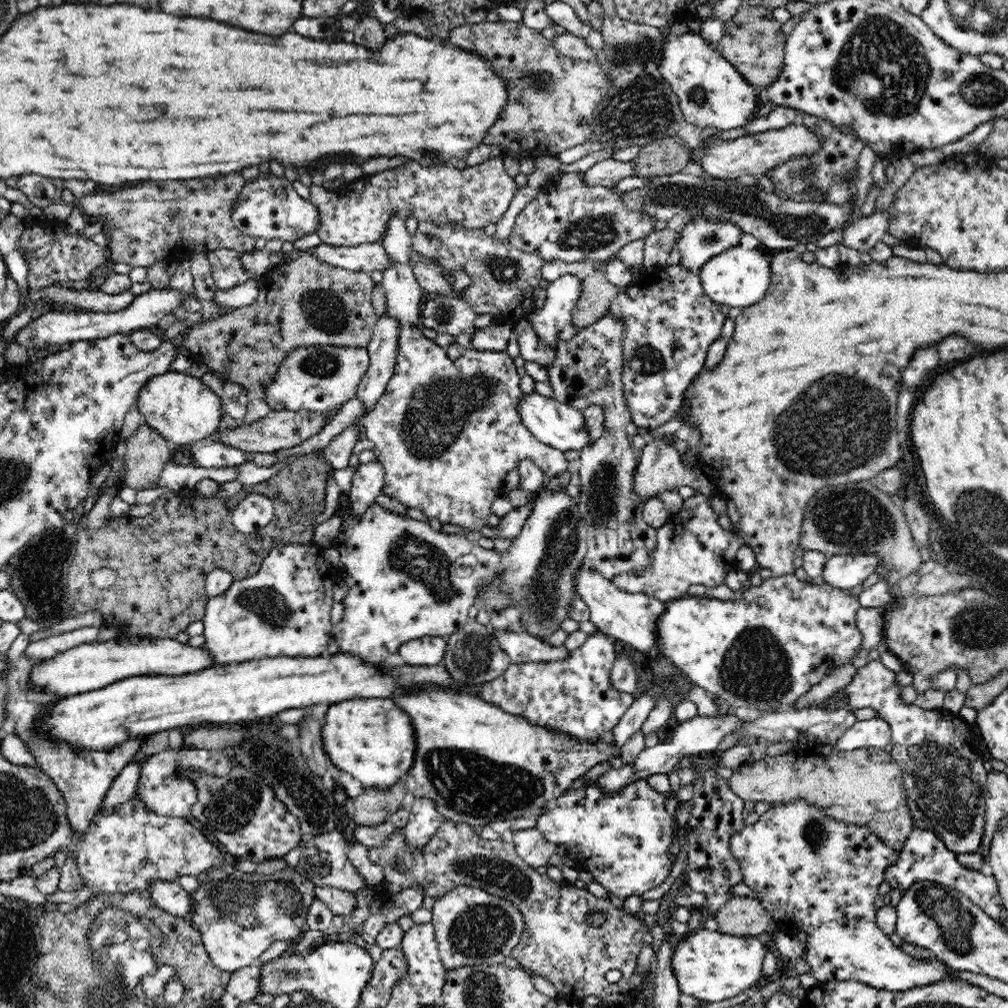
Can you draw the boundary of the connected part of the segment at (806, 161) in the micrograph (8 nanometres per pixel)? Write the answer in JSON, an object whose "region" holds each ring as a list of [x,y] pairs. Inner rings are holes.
{"region":[[[844,124],[842,128],[834,127],[831,136],[825,138],[823,148],[813,157],[794,158],[787,161],[785,165],[778,166],[777,169],[770,170],[766,174],[770,175],[770,178],[773,178],[773,181],[777,183],[777,187],[781,188],[782,194],[789,195],[793,201],[800,202],[800,192],[804,188],[810,188],[813,185],[817,190],[826,193],[823,194],[825,202],[846,203],[848,196],[853,193],[852,187],[839,184],[839,181],[835,180],[835,178],[836,175],[842,175],[849,168],[856,166],[864,146],[865,143],[861,140],[861,136],[858,136],[853,128],[846,128]]]}

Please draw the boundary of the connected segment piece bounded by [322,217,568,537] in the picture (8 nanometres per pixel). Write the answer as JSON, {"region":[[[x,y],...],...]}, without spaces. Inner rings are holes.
{"region":[[[393,217],[384,240],[380,242],[391,257],[391,266],[384,272],[384,279],[380,283],[385,290],[386,312],[399,324],[394,374],[377,400],[376,407],[360,414],[356,422],[335,436],[322,453],[334,470],[344,469],[348,466],[352,450],[359,440],[358,436],[365,435],[373,442],[375,458],[383,466],[384,494],[407,508],[416,508],[426,516],[436,518],[442,524],[462,526],[466,535],[476,537],[482,527],[488,524],[492,502],[508,493],[504,488],[504,478],[510,470],[518,466],[518,462],[529,458],[546,476],[553,477],[568,468],[568,461],[561,450],[540,442],[525,425],[520,412],[521,401],[525,398],[525,393],[520,389],[522,371],[516,367],[514,359],[506,351],[468,348],[464,349],[459,358],[452,360],[442,346],[423,335],[423,330],[420,329],[422,306],[428,296],[409,264],[411,238],[404,222]]]}

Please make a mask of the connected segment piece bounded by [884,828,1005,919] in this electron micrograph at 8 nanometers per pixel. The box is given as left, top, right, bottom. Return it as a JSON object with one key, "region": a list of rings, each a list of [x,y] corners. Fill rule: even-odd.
{"region":[[[914,828],[910,833],[904,848],[899,853],[898,860],[887,867],[884,878],[891,889],[903,890],[903,894],[912,889],[914,885],[925,881],[929,884],[938,884],[953,889],[968,897],[976,906],[992,915],[995,919],[1004,917],[1002,897],[1000,895],[997,879],[992,875],[985,876],[980,871],[965,867],[958,862],[957,854],[951,851],[936,832],[926,829]]]}

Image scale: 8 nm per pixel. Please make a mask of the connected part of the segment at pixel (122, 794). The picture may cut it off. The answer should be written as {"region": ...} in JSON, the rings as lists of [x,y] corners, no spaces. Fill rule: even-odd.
{"region":[[[134,760],[122,768],[122,772],[110,786],[109,793],[106,794],[99,810],[110,811],[112,807],[130,799],[136,793],[138,778],[140,778],[140,761]]]}

